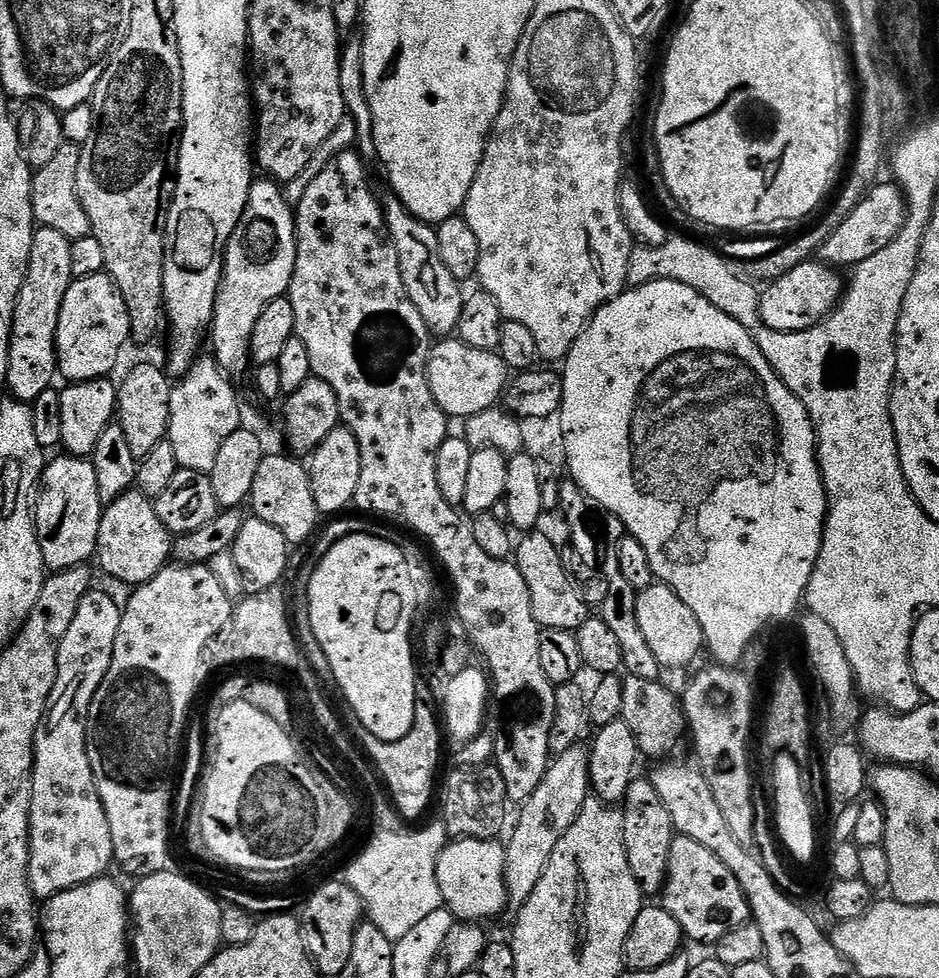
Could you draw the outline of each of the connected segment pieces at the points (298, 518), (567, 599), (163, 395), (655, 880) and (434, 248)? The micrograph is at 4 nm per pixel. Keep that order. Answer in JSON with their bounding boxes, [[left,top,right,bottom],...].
[[248,455,322,546],[514,530,590,632],[116,364,173,462],[622,779,674,897],[382,195,465,338]]

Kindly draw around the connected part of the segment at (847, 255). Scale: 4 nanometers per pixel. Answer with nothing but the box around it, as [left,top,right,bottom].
[818,182,906,266]

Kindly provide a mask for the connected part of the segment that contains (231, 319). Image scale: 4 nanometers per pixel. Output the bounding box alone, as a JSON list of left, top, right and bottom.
[210,178,296,372]

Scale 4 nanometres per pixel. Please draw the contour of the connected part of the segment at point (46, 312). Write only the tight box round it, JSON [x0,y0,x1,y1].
[8,227,73,402]

